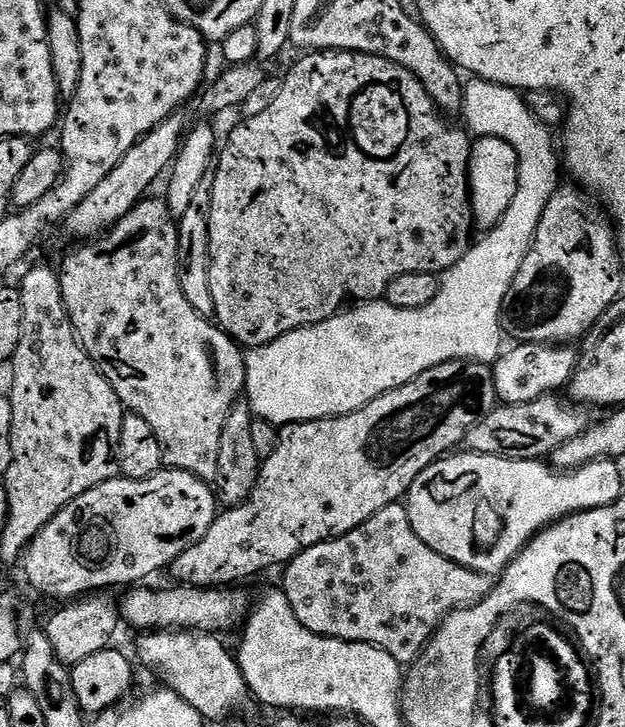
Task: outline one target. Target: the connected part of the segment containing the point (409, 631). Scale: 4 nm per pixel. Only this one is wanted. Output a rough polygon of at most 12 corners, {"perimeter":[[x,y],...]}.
{"perimeter":[[400,502],[304,549],[306,630],[411,665],[493,581],[414,534]]}

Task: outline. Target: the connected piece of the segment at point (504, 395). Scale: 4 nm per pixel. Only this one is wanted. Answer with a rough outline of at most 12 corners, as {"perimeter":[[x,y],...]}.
{"perimeter":[[523,342],[492,365],[497,401],[534,402],[576,373],[575,347]]}

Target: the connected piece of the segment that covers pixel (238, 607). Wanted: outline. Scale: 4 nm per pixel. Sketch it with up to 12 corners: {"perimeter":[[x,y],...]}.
{"perimeter":[[136,586],[119,601],[125,625],[224,634],[243,625],[236,586]]}

